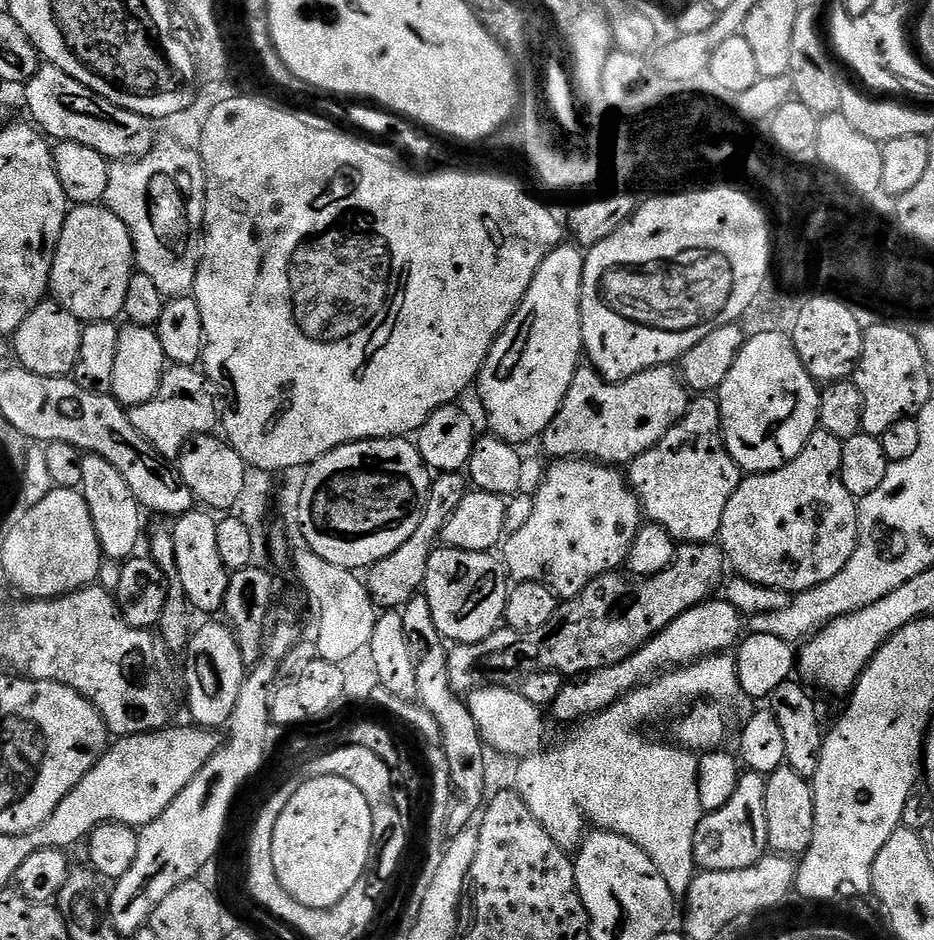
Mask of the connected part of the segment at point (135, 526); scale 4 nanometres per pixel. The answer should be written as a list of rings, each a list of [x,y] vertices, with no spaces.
[[[85,453],[82,460],[81,492],[87,500],[91,517],[94,518],[95,532],[98,534],[101,553],[107,559],[122,562],[135,555],[137,544],[142,540],[142,509],[133,491],[122,474],[101,455]]]

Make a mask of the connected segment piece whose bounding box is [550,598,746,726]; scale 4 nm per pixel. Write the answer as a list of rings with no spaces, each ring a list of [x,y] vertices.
[[[721,598],[705,600],[703,604],[686,610],[666,630],[662,630],[650,642],[646,642],[630,658],[618,662],[614,666],[606,666],[602,670],[586,672],[582,676],[571,677],[562,690],[558,690],[558,698],[550,705],[550,716],[560,724],[575,726],[590,716],[597,716],[610,706],[614,706],[624,696],[636,688],[656,679],[657,676],[685,664],[695,664],[708,656],[727,653],[739,645],[746,632],[746,620],[732,604]]]

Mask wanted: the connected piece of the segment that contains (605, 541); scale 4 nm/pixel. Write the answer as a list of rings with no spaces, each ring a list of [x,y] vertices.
[[[591,458],[553,459],[551,463],[552,465],[549,466],[548,473],[544,476],[544,481],[537,486],[536,492],[534,491],[532,496],[533,510],[531,517],[527,519],[526,526],[522,530],[518,530],[517,533],[509,535],[503,541],[502,551],[504,550],[504,556],[502,555],[502,563],[513,581],[521,584],[538,582],[542,586],[549,588],[561,601],[565,601],[574,598],[578,594],[582,594],[582,590],[586,590],[586,586],[590,586],[590,582],[594,578],[604,576],[608,572],[617,571],[627,561],[630,554],[630,546],[634,546],[634,538],[642,526],[642,509],[640,500],[636,497],[636,492],[631,484],[628,483],[625,473],[619,467],[601,464]]]

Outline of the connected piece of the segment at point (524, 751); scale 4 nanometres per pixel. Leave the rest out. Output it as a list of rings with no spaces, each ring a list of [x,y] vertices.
[[[476,686],[473,692],[466,696],[466,703],[470,714],[474,714],[474,726],[478,726],[478,734],[483,738],[485,745],[504,756],[523,758],[532,756],[545,747],[544,741],[544,716],[541,705],[530,702],[524,697],[523,691],[512,686]]]

